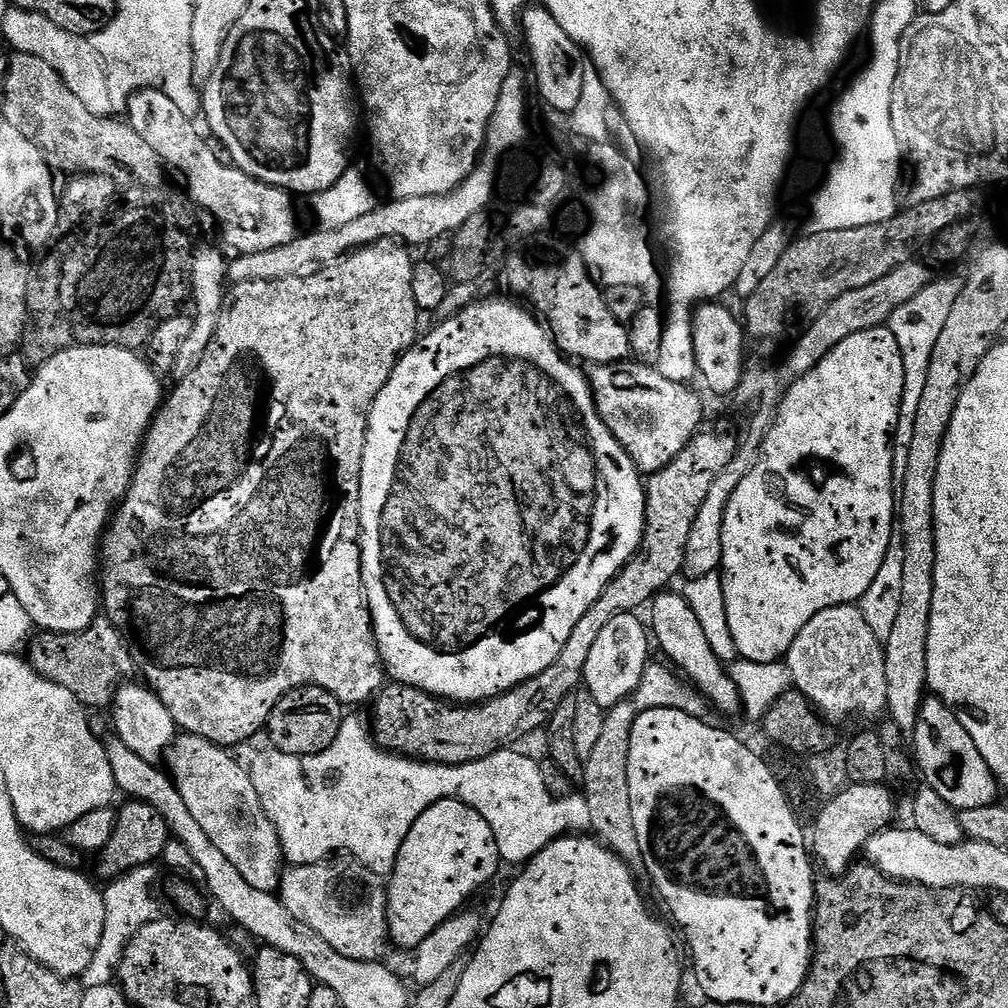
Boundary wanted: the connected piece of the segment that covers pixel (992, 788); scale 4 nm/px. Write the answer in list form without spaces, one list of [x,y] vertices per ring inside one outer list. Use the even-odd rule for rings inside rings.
[[[935,698],[925,699],[918,726],[914,733],[914,760],[918,772],[924,775],[923,783],[927,787],[938,790],[946,802],[956,809],[974,810],[974,806],[990,806],[997,803],[998,785],[986,758],[978,754],[978,746],[974,746],[974,738],[966,734],[966,726],[958,722],[954,710],[946,706],[946,702]]]

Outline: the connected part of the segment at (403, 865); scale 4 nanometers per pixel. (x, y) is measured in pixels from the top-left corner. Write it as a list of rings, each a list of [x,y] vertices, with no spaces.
[[[439,800],[410,826],[388,885],[388,934],[393,945],[415,950],[502,868],[490,822],[461,800]]]

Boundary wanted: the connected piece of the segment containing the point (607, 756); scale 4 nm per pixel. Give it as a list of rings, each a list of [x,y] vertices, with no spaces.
[[[631,699],[622,700],[605,711],[603,733],[588,759],[583,761],[582,794],[590,802],[591,831],[594,833],[595,839],[605,844],[618,858],[622,858],[633,873],[640,874],[644,872],[644,859],[642,858],[642,846],[638,846],[638,834],[634,830],[634,813],[630,806],[630,730],[634,730],[637,715],[638,711]]]

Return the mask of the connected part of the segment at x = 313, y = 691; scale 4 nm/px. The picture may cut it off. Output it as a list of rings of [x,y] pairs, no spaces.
[[[313,684],[292,688],[274,706],[266,725],[266,736],[272,739],[271,747],[287,756],[313,756],[322,754],[338,738],[346,715],[345,705],[334,694]]]

